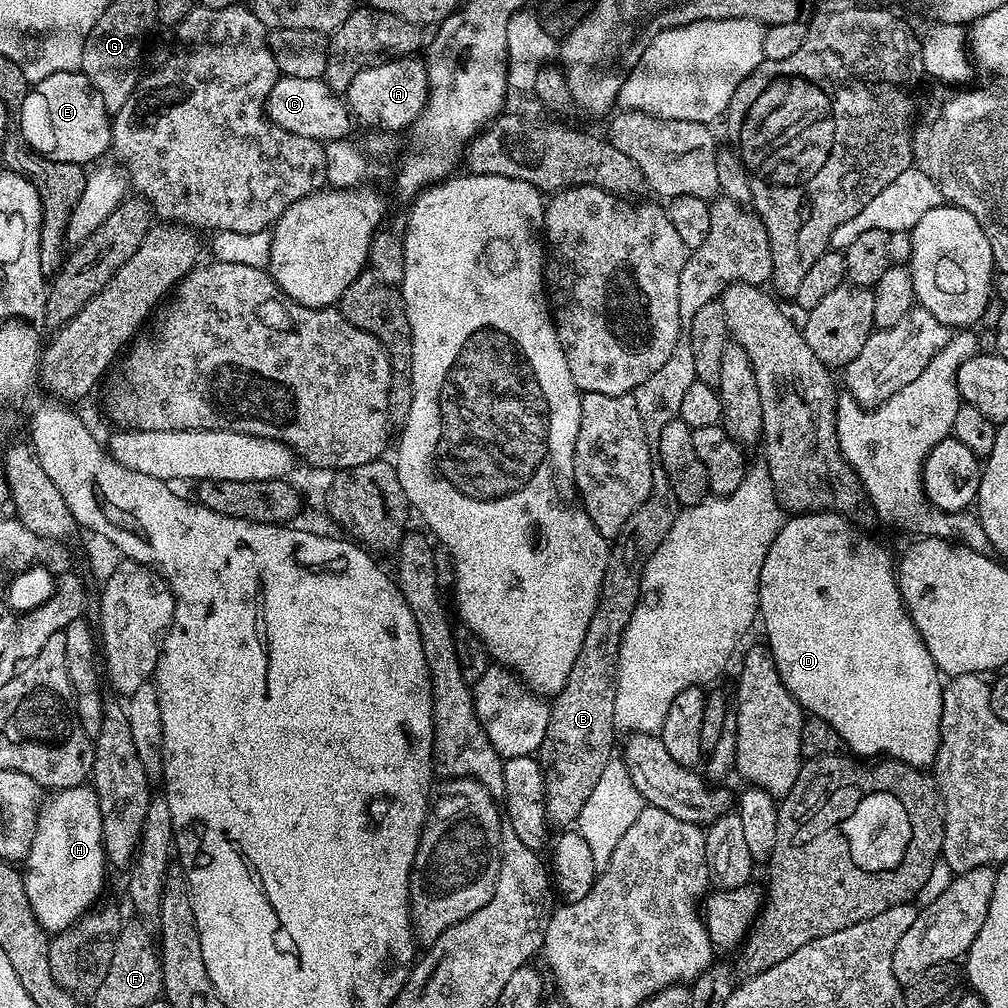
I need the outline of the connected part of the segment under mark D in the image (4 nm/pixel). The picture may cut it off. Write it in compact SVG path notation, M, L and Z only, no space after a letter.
M805 512L789 515L784 521L782 530L778 530L778 538L770 542L766 562L762 562L758 589L758 616L762 624L764 620L764 632L768 635L766 643L778 666L778 674L786 690L807 715L817 716L830 722L830 726L834 726L834 730L842 734L845 749L851 750L857 757L891 758L924 770L935 765L936 751L940 745L940 719L942 718L942 694L944 693L942 673L936 667L934 660L930 658L930 652L926 650L914 622L908 616L904 599L900 597L900 587L896 584L894 556L892 560L891 554L878 541L871 540L866 533L856 532L852 523L849 517L841 516L838 512Z

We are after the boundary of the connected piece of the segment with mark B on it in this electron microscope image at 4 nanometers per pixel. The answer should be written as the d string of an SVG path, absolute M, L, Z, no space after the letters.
M659 462L653 463L650 494L646 502L630 514L630 522L626 522L616 539L611 541L599 605L594 618L590 618L590 626L586 626L586 638L582 650L578 650L578 658L574 658L570 678L566 678L566 686L556 693L551 705L546 739L542 742L538 759L544 767L546 810L553 825L572 826L577 823L582 806L586 806L586 798L590 798L606 762L614 759L612 747L618 737L614 723L614 698L620 635L626 630L639 601L640 579L646 562L654 550L658 550L662 538L666 538L674 518L681 511L682 506L674 498L674 490L670 490L670 478L666 478L664 467Z

